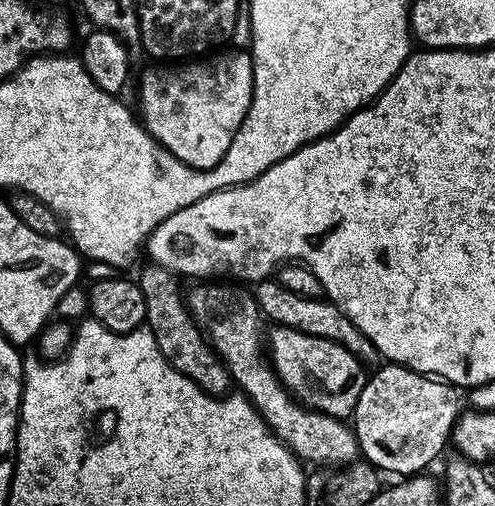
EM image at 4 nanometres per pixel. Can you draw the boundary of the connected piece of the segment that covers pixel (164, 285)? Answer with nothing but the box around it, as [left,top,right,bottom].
[137,265,232,396]

